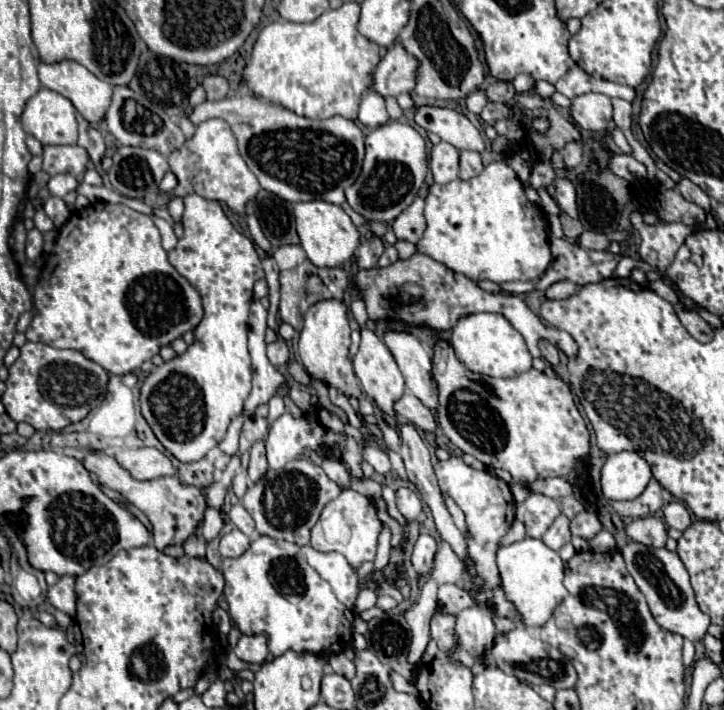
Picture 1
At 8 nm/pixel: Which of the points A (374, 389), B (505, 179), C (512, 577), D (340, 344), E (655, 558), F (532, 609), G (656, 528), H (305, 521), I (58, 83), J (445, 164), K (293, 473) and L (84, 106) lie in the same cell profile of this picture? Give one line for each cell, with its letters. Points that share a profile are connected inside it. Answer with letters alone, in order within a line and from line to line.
A
B
C F
D
E
G
H K
I L
J

